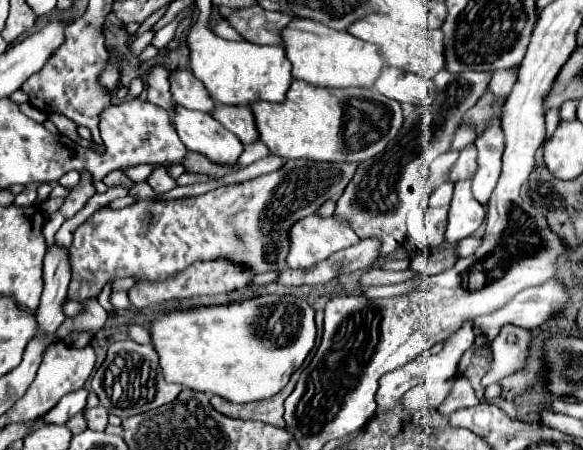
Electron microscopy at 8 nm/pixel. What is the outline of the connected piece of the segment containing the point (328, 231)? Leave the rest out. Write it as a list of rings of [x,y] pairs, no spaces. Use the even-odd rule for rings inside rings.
[[[317,215],[305,217],[293,227],[293,249],[287,265],[291,269],[307,269],[355,243],[359,243],[359,237],[347,221],[337,217],[321,219]]]

